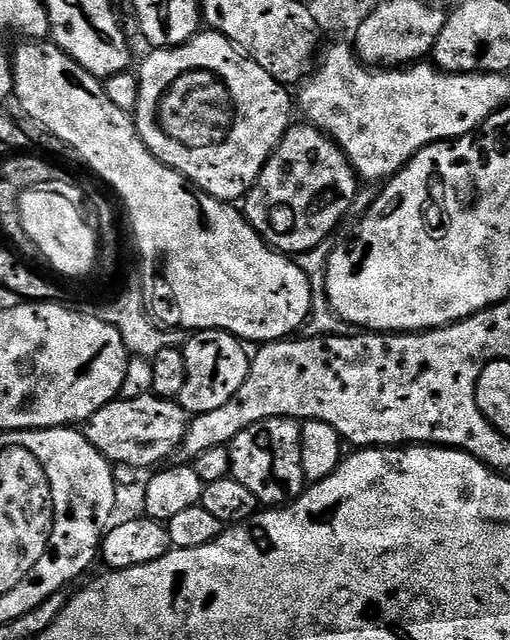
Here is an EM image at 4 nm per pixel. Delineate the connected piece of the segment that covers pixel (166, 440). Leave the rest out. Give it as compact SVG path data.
M151 393L135 399L119 397L104 405L104 409L92 413L92 417L86 420L84 434L86 440L111 464L124 463L139 469L154 469L165 464L169 460L166 458L181 448L187 426L186 410L179 403L172 399L159 399Z

